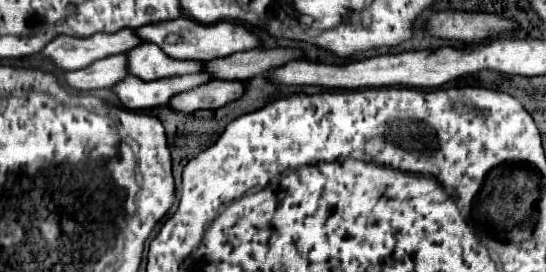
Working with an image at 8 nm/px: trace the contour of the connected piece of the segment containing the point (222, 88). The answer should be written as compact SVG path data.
M210 81L192 91L180 93L170 101L170 107L176 111L192 113L196 109L218 109L226 103L240 99L246 91L242 81Z

